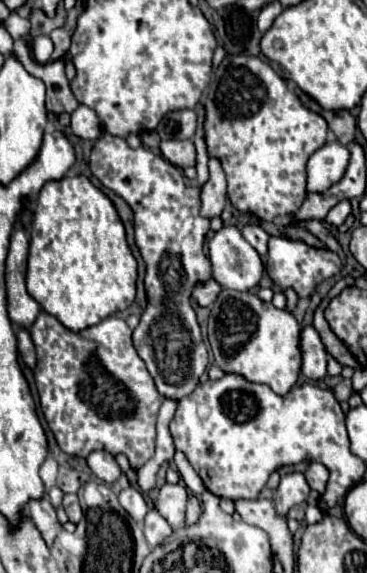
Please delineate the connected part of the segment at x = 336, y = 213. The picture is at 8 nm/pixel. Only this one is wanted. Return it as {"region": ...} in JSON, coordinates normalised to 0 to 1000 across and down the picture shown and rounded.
{"region":[[[935,347],[935,351],[924,351],[924,354],[918,354],[896,372],[891,372],[886,386],[902,389],[902,393],[913,393],[913,396],[924,396],[924,393],[946,382],[951,372],[956,372],[956,358],[951,358],[946,347]]]}

